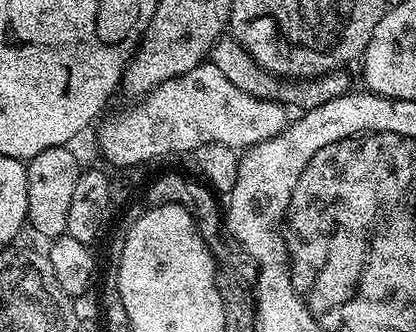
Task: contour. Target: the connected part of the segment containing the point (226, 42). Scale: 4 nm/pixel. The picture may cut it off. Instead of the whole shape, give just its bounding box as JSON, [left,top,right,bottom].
[210,37,350,109]

